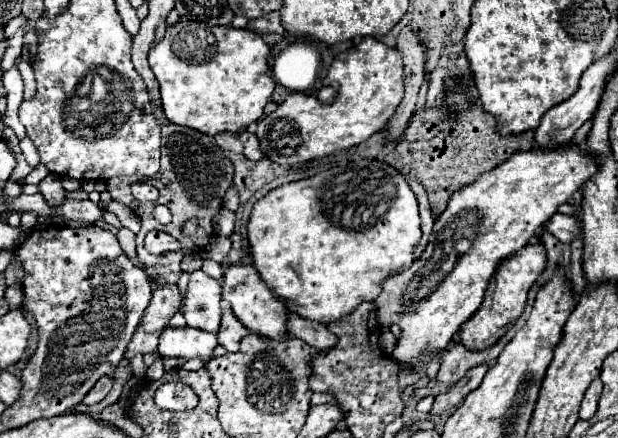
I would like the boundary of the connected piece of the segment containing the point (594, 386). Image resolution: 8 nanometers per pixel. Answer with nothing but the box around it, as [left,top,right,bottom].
[580,378,602,420]

